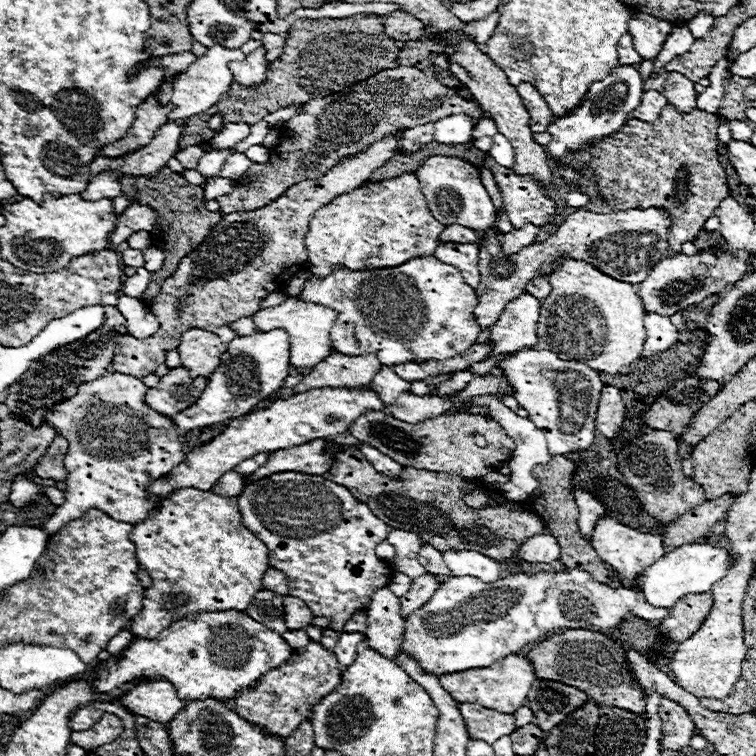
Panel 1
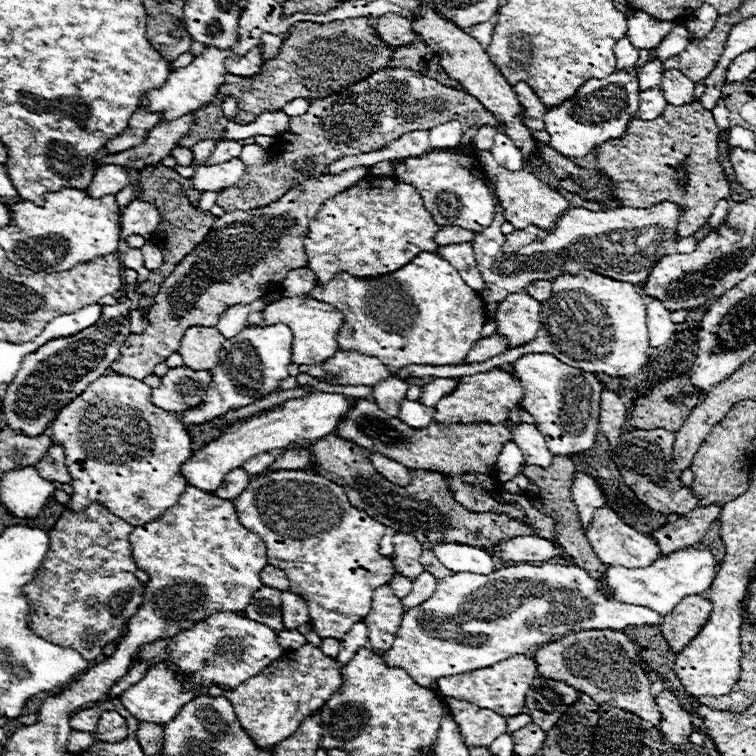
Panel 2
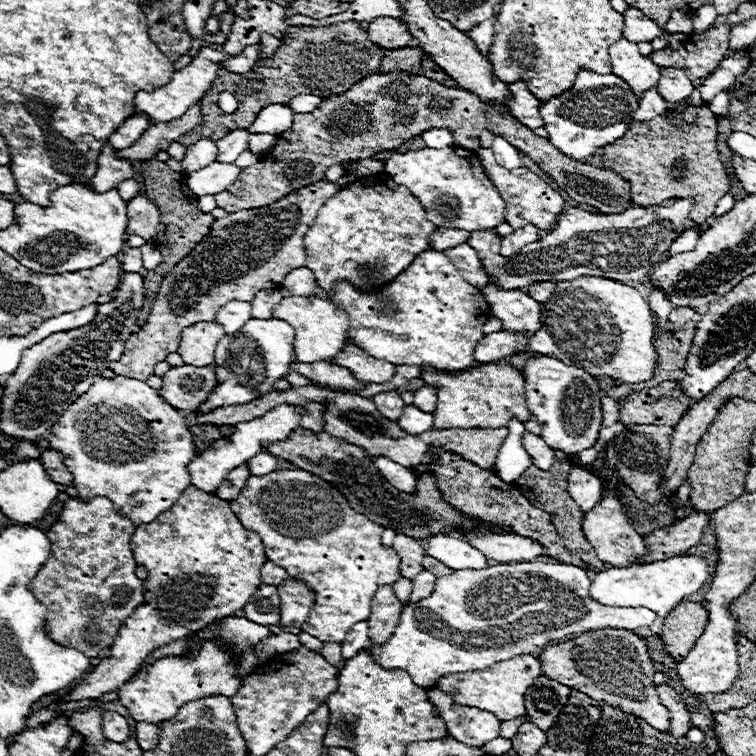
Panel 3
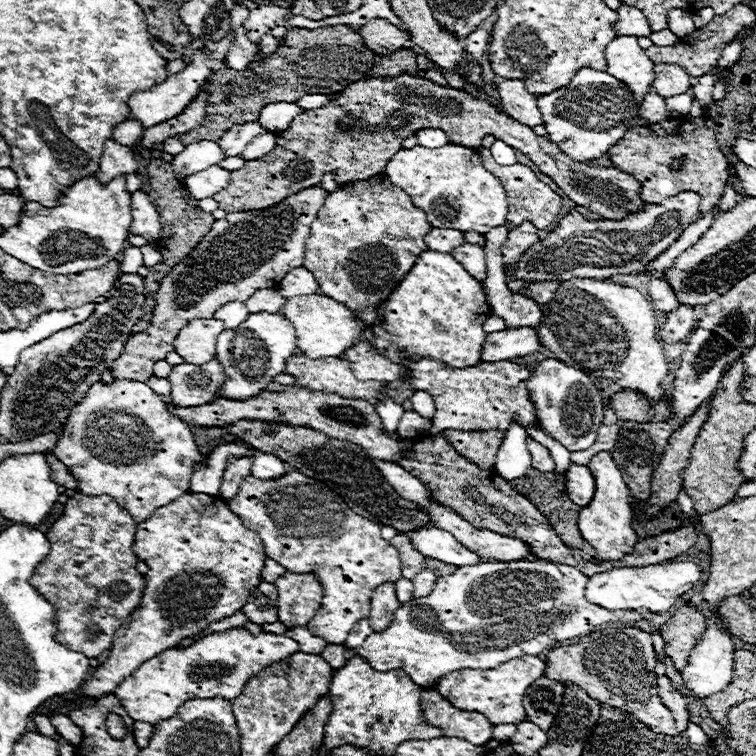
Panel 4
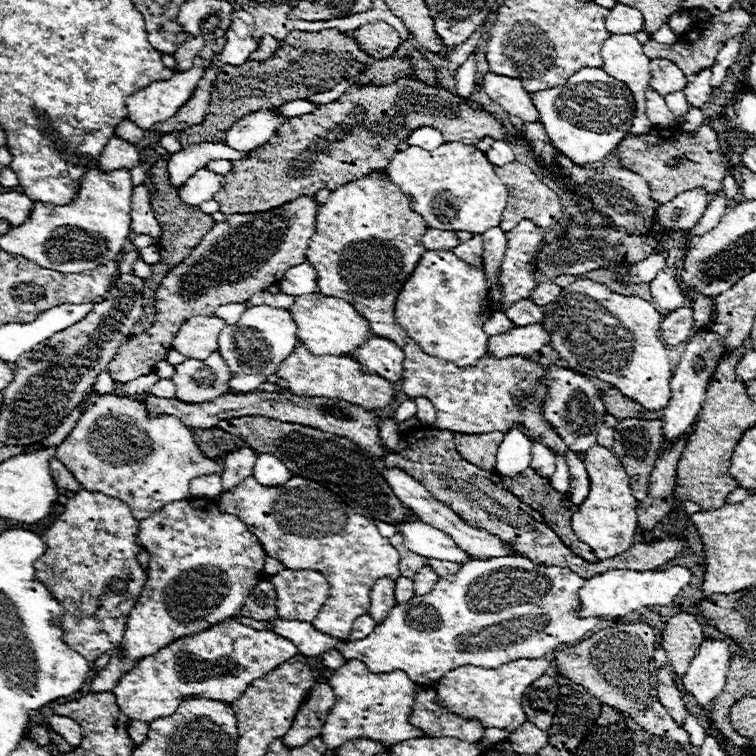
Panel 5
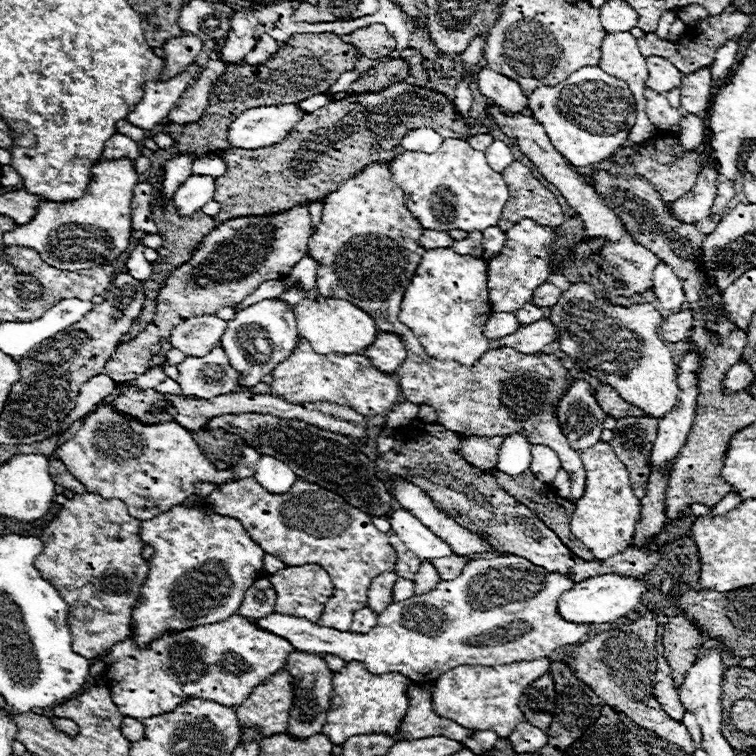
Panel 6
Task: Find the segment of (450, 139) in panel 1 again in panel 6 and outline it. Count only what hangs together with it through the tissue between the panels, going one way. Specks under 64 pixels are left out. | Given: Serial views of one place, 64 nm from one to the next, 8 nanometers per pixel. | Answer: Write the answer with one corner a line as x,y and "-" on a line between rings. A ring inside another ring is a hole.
416,128
416,130
410,130
406,134
406,138
402,138
402,146
406,150
422,150
422,152
434,152
442,146
444,138
432,130
432,128

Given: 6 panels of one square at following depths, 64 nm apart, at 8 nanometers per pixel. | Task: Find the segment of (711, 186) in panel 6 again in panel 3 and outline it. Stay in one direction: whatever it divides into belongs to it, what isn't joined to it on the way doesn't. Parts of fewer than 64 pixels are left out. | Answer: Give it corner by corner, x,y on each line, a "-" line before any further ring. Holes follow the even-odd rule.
664,200
648,208
628,208
618,214
592,214
580,208
566,210
556,228
518,254
506,258
500,254
502,238
494,230
472,232
468,244
478,252
488,278
502,290
520,290
532,282
574,280
582,274
596,274
614,280
642,280
668,254
672,242
684,232
682,222
692,210
690,200
-
594,266
594,268
588,268

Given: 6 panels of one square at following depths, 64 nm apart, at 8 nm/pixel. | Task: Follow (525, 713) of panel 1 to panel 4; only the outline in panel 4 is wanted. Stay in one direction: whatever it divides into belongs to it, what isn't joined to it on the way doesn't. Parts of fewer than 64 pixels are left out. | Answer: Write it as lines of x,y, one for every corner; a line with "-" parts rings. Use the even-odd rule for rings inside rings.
498,724
498,726
494,728
494,738
500,740
500,742
508,742
508,740
514,736
516,730
518,730
516,724

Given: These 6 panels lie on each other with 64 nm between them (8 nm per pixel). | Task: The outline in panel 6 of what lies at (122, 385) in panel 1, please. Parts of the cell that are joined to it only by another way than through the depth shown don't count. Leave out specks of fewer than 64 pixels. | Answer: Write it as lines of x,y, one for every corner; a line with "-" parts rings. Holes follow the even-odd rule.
100,402
94,412
82,418
82,426
76,434
58,446
56,458
62,460
70,474
78,478
88,492
102,494
104,498
122,498
130,514
138,520
150,520
160,512
166,512
170,506
182,504
188,496
194,494
194,484
200,482
218,482
226,484
232,480
230,470
218,470
192,440
190,430
182,428
178,422
160,422
160,424
142,424
136,418
122,416
114,410
110,402

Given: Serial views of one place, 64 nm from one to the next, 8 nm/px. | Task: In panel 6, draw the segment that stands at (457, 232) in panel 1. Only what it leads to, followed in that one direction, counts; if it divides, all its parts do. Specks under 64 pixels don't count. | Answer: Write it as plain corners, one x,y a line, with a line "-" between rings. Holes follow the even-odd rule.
424,230
420,244
428,250
428,248
450,248
454,244
454,238
450,238
446,232
438,232
438,230

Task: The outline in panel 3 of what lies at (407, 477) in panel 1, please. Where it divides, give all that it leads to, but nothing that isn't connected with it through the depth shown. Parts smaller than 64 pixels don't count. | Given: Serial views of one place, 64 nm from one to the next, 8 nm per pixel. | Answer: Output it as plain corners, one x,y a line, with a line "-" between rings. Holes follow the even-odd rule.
290,434
290,438
286,442
268,446
266,450
282,460
292,462
294,466
298,466
310,474
324,478
332,486
338,486
338,490
342,490
342,494
346,496
346,500
350,502
350,506
354,510
358,510
360,514
366,514
366,518
382,524
384,528
396,530
398,534
406,534
406,536
420,538
420,540
434,536
434,534
458,534
458,530
504,534
502,526
474,522
472,518
462,514
458,508
448,504
436,486
436,478
430,474
416,476
416,492
414,494
400,492
390,482
386,482
386,478
382,478
382,474
374,468
370,456
366,454
366,450
362,450
360,446
354,446
350,442
338,440
330,434

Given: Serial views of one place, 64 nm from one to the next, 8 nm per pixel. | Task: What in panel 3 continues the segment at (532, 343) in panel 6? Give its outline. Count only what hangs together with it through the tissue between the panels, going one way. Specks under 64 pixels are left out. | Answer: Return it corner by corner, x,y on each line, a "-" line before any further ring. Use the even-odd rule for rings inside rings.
498,332
498,334
486,334
482,342
474,348
474,360
480,364
496,362
506,356
512,356
514,352
522,352
528,346
526,334
512,334
512,332

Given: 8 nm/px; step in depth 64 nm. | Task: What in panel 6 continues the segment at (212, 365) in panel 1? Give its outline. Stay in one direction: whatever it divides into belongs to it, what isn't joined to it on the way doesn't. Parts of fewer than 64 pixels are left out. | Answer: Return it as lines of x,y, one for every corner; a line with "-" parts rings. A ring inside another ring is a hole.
194,316
176,326
170,334
170,344
186,356
206,356
220,344
220,336
226,330
226,320
218,316

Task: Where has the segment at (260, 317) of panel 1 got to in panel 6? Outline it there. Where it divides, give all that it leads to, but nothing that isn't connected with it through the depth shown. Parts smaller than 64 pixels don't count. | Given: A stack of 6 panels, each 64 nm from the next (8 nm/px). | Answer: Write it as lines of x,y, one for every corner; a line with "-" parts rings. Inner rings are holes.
318,290
308,292
292,310
298,322
298,334
310,342
316,354
358,354
378,336
374,320
366,312
342,298
324,298

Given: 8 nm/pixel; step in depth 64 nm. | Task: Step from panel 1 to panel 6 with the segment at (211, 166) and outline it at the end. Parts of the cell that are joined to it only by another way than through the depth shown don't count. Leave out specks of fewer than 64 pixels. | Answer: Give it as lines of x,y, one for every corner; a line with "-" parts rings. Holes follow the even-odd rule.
296,104
282,106
260,106
242,112
230,126
228,140
232,148
264,148
270,144
278,144
286,138
290,128
296,126
298,118
302,118
302,110

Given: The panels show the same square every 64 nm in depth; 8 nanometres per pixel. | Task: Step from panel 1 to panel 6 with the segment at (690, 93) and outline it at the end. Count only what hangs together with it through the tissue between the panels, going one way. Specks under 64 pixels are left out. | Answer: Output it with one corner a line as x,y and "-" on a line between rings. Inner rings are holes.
650,56
648,58
648,82
646,86
650,90
658,90
658,92
668,92
672,88
680,88
682,84
682,72
676,70
676,66
672,62
668,62
666,58
660,56

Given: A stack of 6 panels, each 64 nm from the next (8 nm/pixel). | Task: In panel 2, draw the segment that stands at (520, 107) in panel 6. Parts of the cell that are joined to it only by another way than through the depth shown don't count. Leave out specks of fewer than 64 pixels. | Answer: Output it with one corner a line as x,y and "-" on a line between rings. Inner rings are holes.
518,82
514,86
518,100
524,106
524,122
526,128
530,128
532,132
536,130
544,130
544,114
546,114
546,106
544,102
538,98
538,94
526,84
526,82

